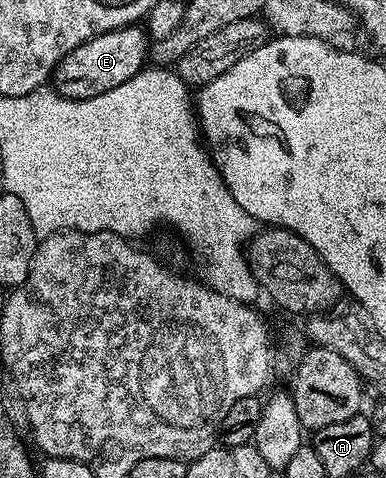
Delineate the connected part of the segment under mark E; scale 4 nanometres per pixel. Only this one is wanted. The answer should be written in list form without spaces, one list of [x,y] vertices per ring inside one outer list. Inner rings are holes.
[[[141,25],[109,30],[76,48],[54,69],[53,89],[65,98],[91,98],[132,80],[148,62],[148,35]]]

